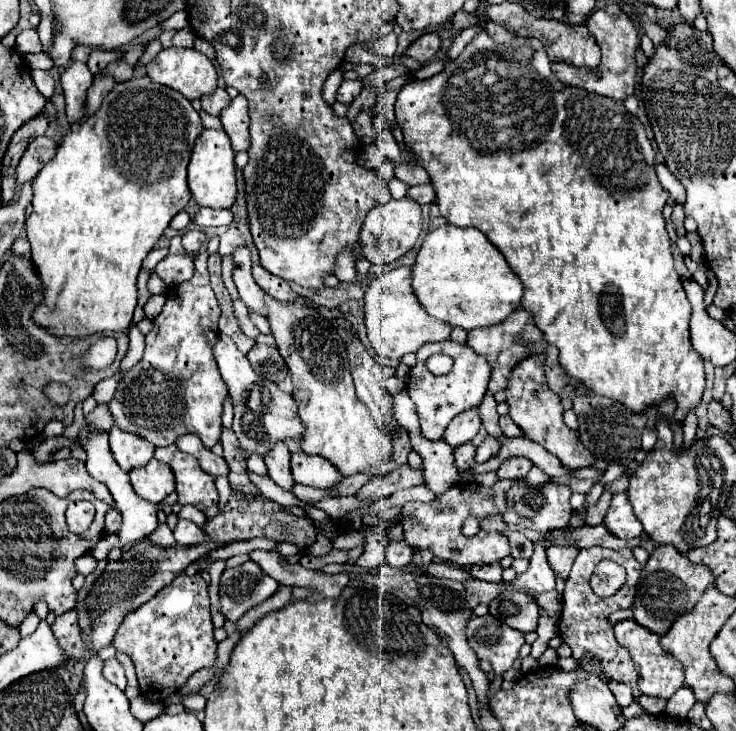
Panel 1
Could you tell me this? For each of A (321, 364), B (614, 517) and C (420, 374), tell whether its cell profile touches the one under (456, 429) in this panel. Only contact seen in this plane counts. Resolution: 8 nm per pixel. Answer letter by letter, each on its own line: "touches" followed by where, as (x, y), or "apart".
A: apart
B: apart
C: touches (454, 417)

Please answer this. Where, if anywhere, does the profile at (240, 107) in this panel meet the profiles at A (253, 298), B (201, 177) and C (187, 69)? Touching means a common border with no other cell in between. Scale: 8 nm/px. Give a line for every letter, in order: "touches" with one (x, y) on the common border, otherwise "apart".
A: apart
B: touches (229, 139)
C: apart

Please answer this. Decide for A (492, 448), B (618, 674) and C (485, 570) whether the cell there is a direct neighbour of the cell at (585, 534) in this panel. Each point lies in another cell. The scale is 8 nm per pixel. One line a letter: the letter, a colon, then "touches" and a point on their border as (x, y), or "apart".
A: apart
B: touches (603, 547)
C: apart

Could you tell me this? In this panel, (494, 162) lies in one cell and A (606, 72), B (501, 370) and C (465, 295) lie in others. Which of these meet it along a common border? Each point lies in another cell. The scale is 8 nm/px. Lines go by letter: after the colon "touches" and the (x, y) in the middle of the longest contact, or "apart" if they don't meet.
A: touches (595, 93)
B: touches (535, 324)
C: touches (497, 249)

